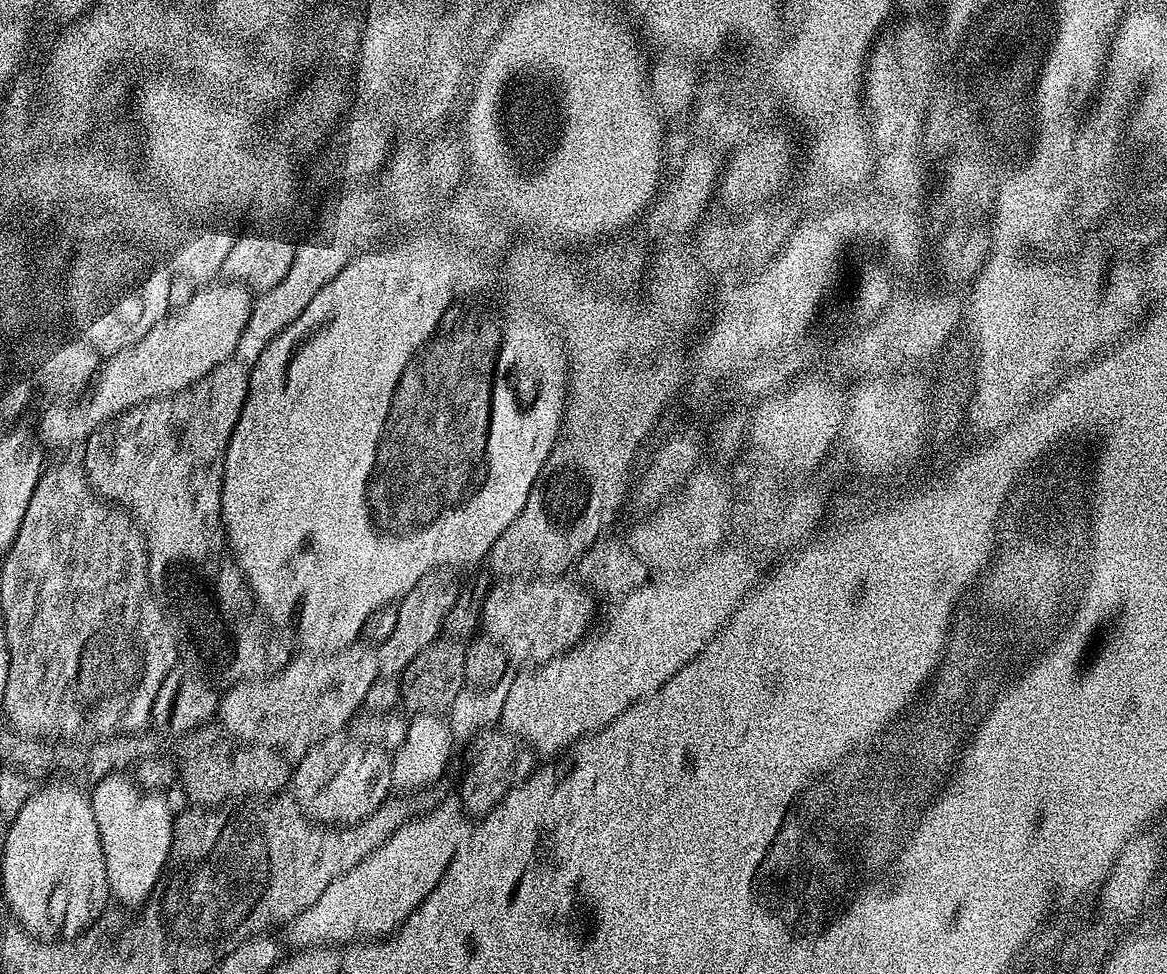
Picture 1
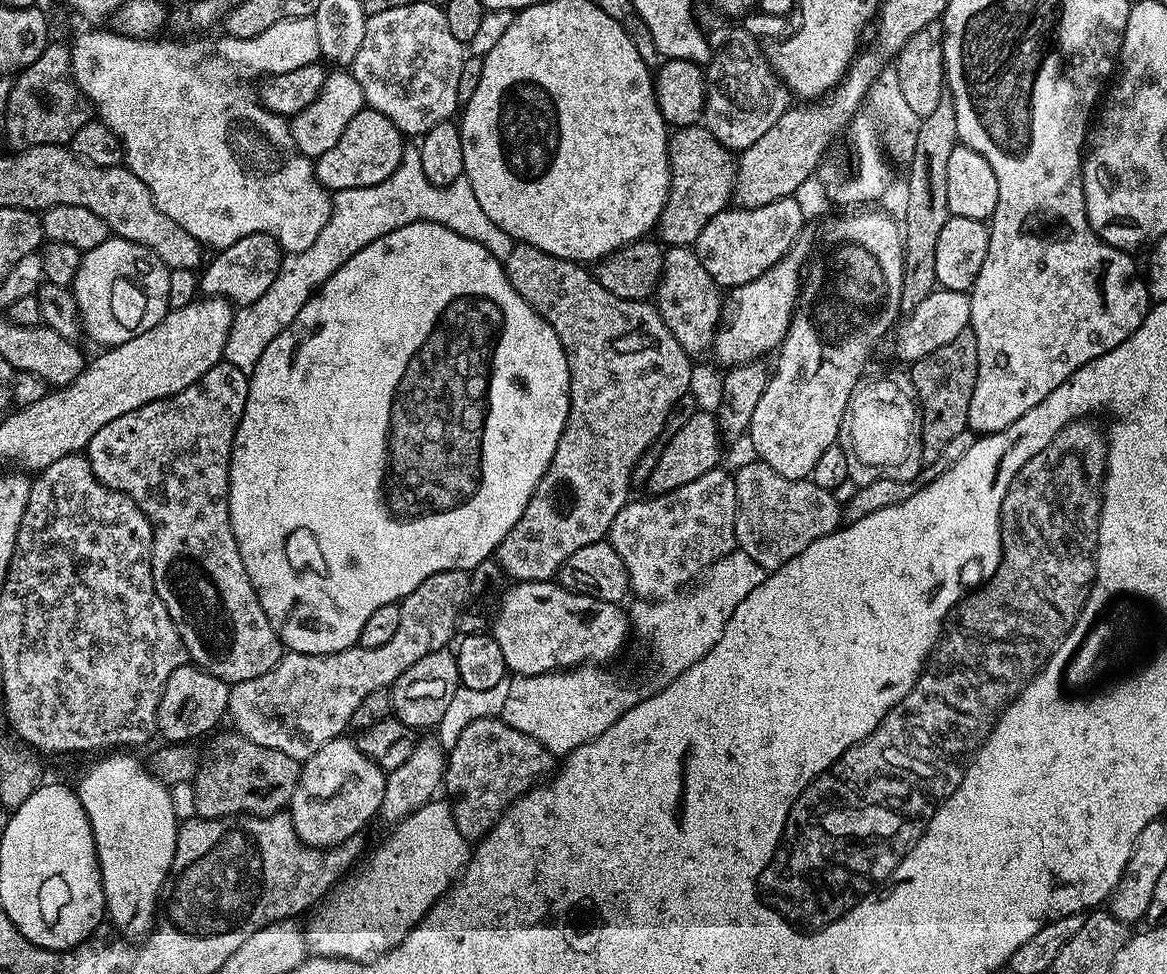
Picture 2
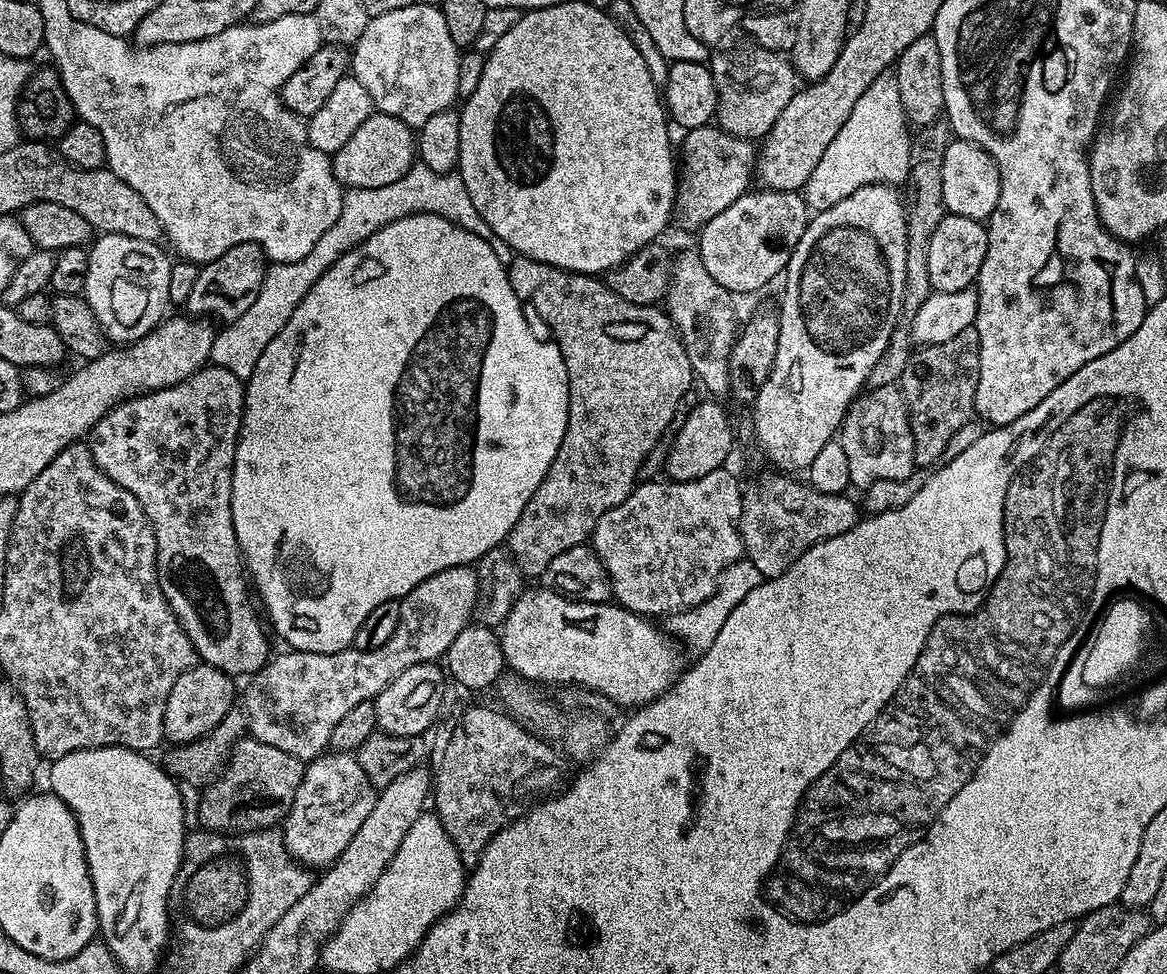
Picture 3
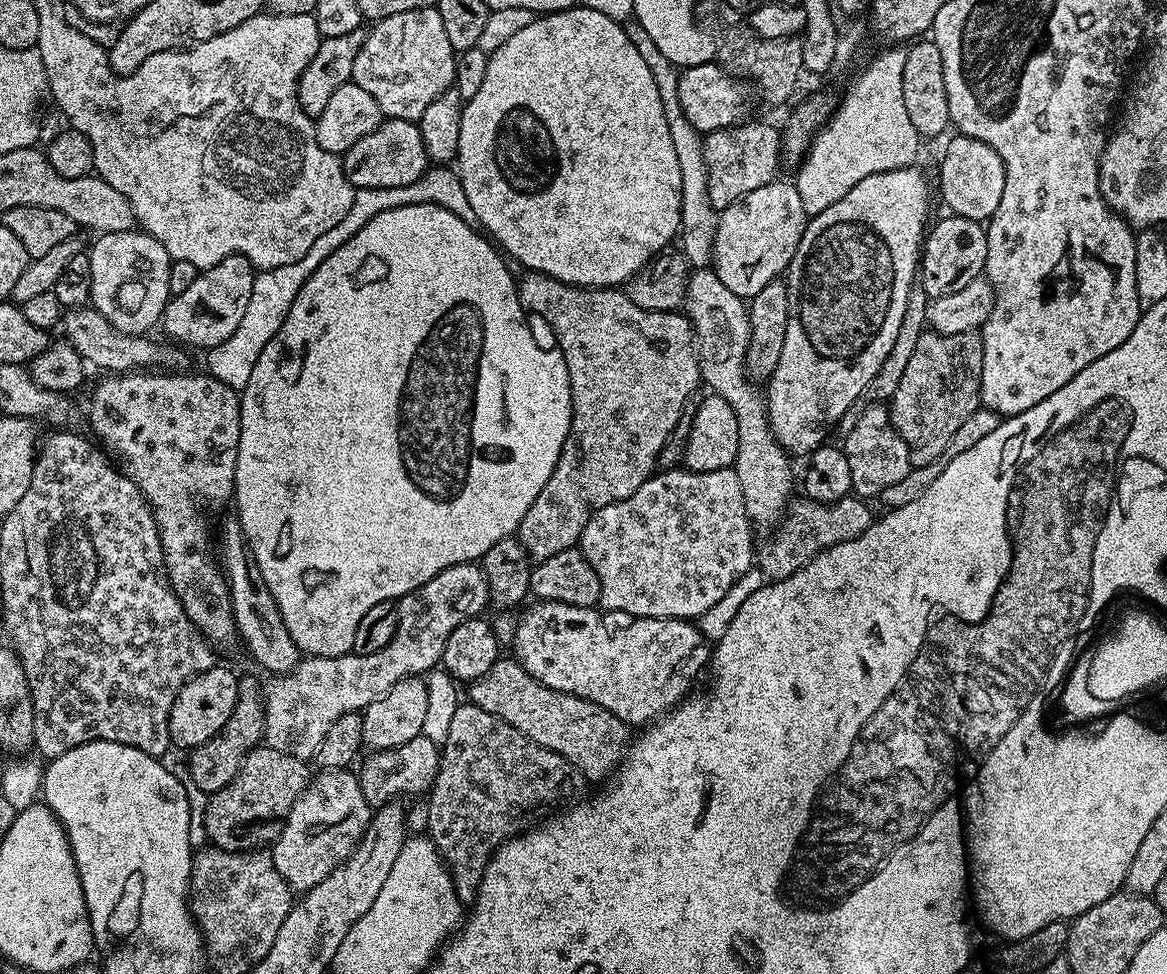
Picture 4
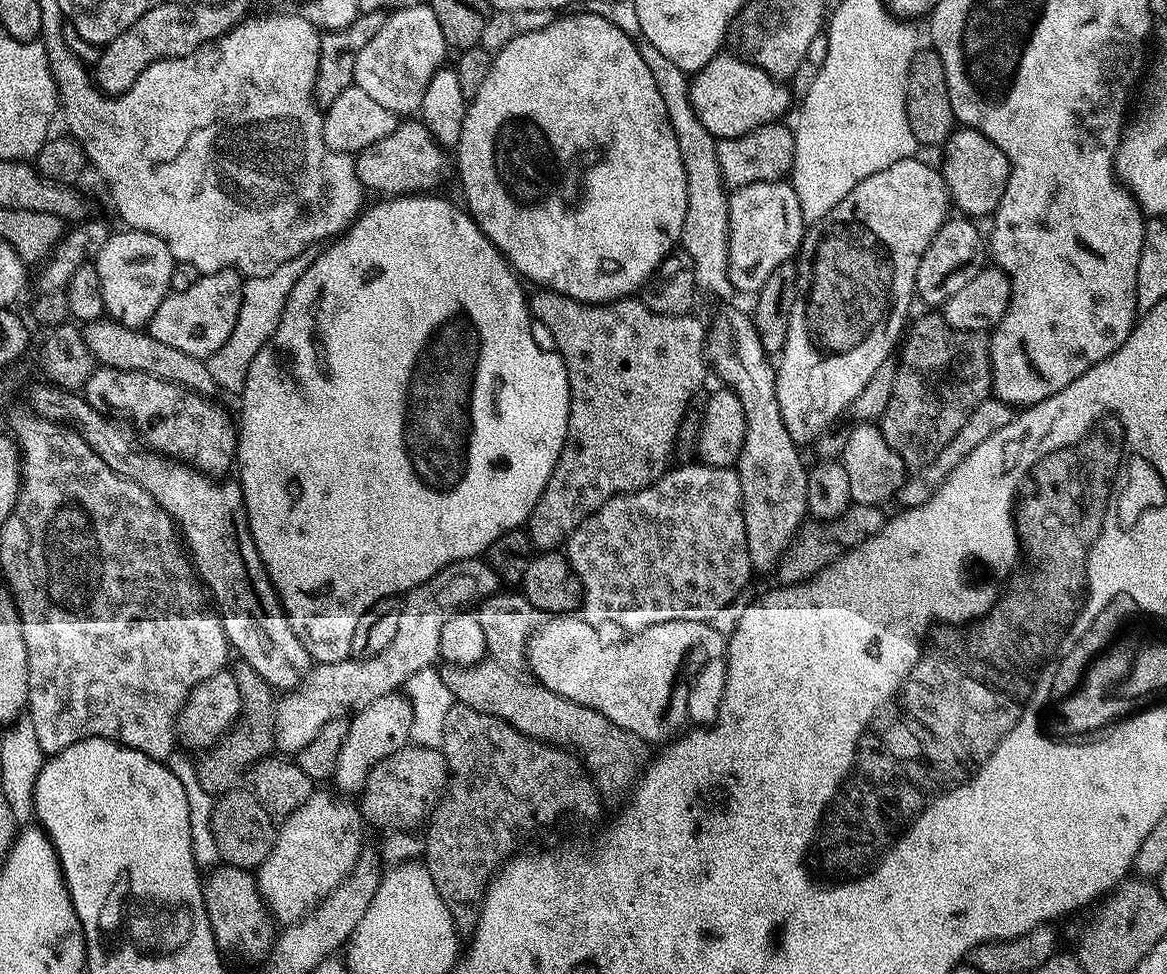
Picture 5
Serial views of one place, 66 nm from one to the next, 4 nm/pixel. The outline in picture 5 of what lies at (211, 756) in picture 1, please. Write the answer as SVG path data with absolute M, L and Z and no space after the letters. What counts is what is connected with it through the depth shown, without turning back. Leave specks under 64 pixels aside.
M288 758L276 759L259 760L238 784L212 805L214 842L218 842L218 854L224 864L259 869L260 863L270 854L286 818L290 818L290 814L313 794L313 780L302 774L296 763Z

